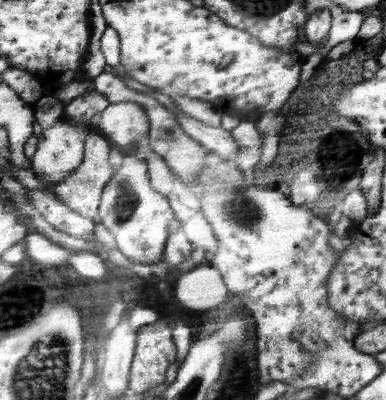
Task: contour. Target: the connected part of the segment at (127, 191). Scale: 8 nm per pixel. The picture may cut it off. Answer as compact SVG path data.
M124 152L123 155L122 164L115 167L110 182L103 188L97 215L100 224L114 234L118 250L128 256L128 260L140 265L154 265L164 257L164 244L168 240L166 226L172 220L172 210L166 197L152 189L147 162L138 160L134 152Z

